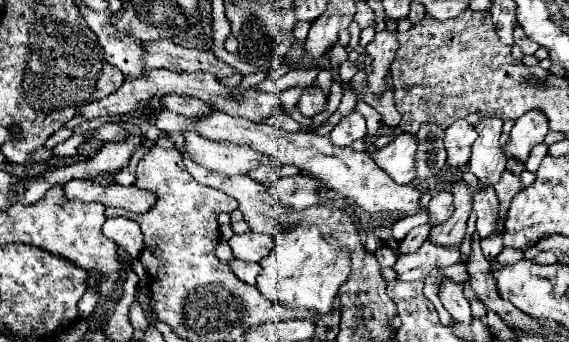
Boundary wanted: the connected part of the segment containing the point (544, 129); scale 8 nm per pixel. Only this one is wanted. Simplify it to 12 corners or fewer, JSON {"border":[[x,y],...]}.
{"border":[[528,111],[512,127],[504,157],[526,163],[550,127],[540,111]]}

